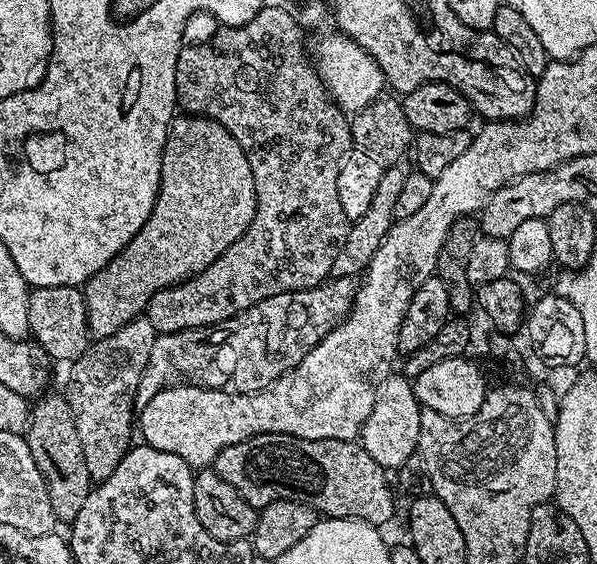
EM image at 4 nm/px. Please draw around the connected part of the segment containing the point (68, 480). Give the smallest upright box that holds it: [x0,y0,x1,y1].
[24,392,92,523]

